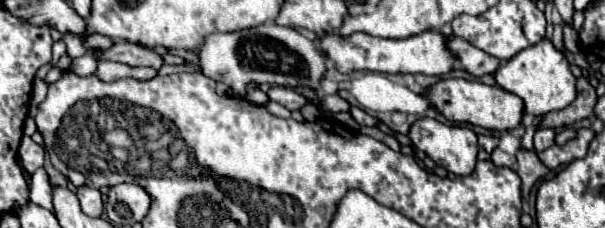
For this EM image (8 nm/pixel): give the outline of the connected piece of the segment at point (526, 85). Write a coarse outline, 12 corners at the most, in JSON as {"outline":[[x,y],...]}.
{"outline":[[552,40],[518,52],[494,74],[526,114],[562,110],[576,78]]}

